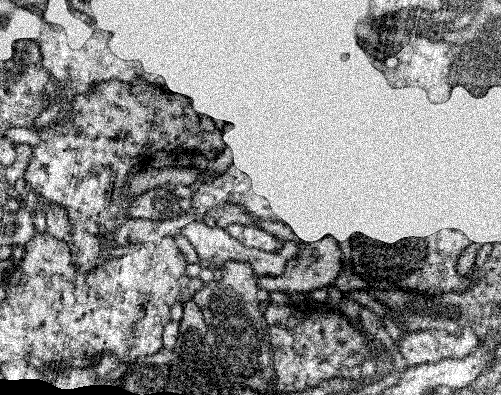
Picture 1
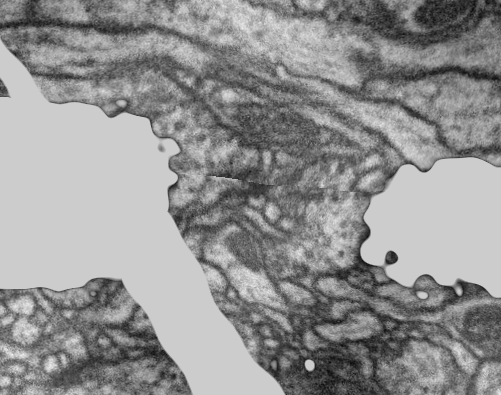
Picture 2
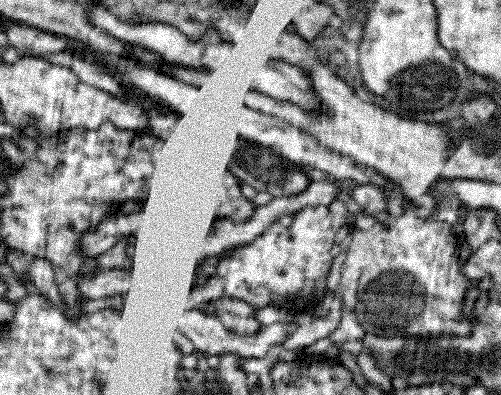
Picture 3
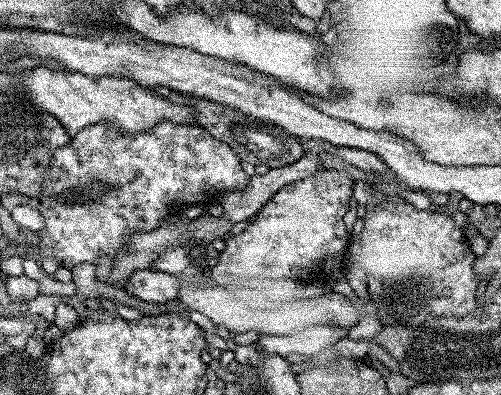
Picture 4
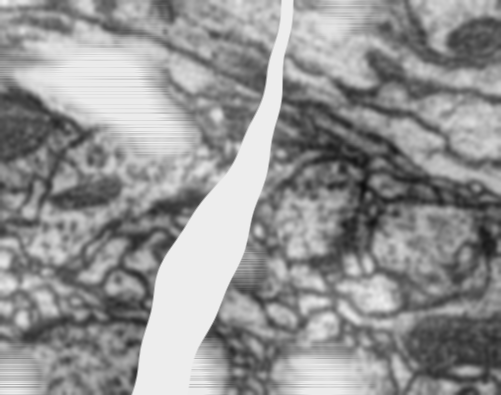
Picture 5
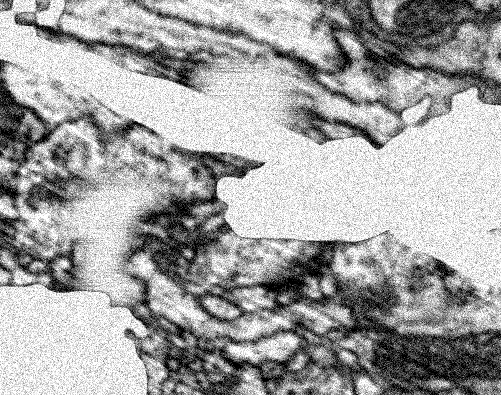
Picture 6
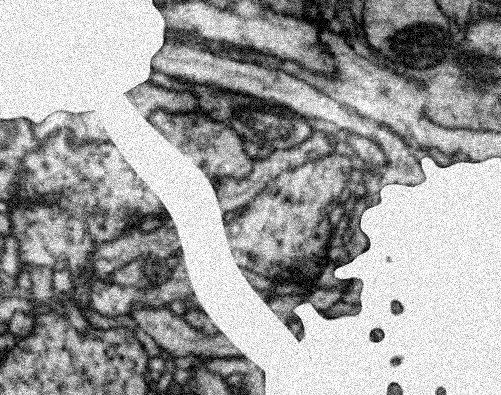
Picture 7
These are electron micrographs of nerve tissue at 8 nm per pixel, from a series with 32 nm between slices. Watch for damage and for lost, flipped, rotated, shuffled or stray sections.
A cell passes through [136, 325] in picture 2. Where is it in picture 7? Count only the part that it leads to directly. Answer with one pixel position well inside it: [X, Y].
[284, 234]

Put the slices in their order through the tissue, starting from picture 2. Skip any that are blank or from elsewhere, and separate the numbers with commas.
2, 5, 6, 4, 7, 3, 1

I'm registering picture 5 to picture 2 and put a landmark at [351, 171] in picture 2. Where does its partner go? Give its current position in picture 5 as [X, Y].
[354, 171]

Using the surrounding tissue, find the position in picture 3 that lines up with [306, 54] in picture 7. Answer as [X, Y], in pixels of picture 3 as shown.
[302, 99]

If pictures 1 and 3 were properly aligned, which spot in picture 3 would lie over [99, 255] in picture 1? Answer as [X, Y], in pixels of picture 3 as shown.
[83, 309]

